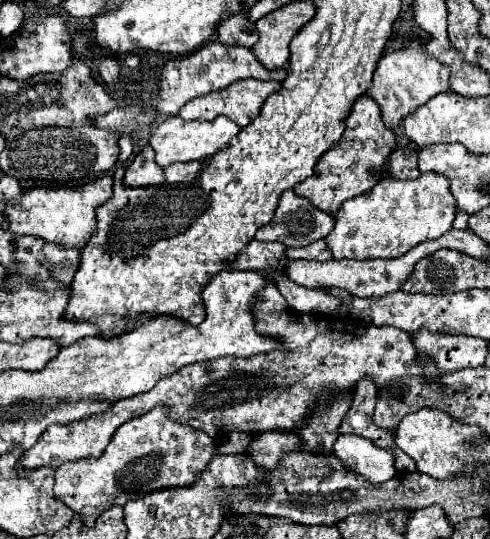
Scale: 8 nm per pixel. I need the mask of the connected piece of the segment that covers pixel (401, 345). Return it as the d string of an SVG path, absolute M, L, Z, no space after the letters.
M272 281L256 295L252 313L256 317L256 331L278 338L283 351L276 349L268 355L252 355L248 359L224 359L224 365L196 363L158 381L148 393L116 401L104 413L68 425L50 425L38 443L22 455L20 475L24 469L38 469L42 465L58 469L66 461L100 457L122 423L154 407L164 407L168 415L182 417L184 425L222 441L226 433L236 429L256 433L302 427L320 397L332 397L336 391L352 391L360 377L374 379L378 387L396 387L394 381L406 375L424 375L428 379L440 375L432 359L418 359L408 333L396 327L364 327L344 321L328 323L322 317L294 311Z

